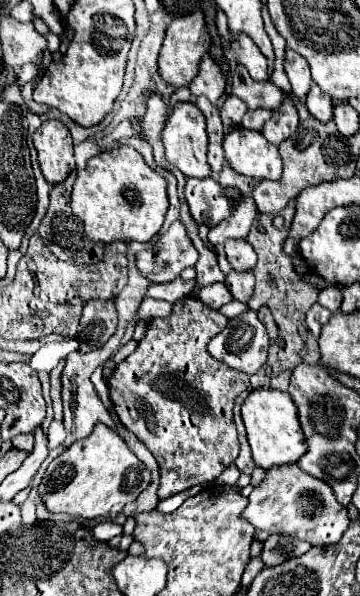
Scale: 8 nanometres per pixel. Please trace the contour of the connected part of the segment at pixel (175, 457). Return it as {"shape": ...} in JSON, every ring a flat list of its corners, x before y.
{"shape":[[180,298,174,302,170,316,152,318,148,322,146,336,140,340,138,348,122,360,108,380,110,400,120,422,152,452,152,456,162,466,162,478,158,488,158,498,182,492,186,488,206,484,216,480,238,456,236,426,232,420,234,398,250,386,248,376,218,362,208,352,208,342,218,332,224,330,228,318,218,310,206,306,198,298]]}

